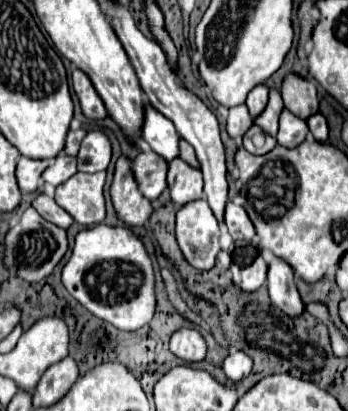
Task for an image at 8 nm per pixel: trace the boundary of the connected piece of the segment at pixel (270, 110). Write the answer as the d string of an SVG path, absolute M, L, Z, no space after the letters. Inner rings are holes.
M273 88L269 94L269 104L265 106L265 110L255 118L255 124L261 126L267 134L275 136L277 128L279 128L279 114L283 110L283 100L281 100L281 92L279 88Z

